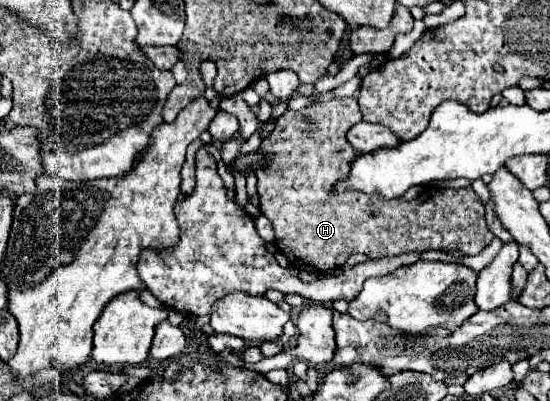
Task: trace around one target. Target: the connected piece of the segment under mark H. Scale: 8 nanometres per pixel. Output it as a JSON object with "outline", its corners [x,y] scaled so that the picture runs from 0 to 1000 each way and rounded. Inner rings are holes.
{"outline":[[[600,229],[578,234],[578,254],[564,269],[553,269],[564,299],[575,299],[578,319],[556,319],[549,299],[549,274],[542,279],[516,279],[502,299],[502,319],[480,344],[476,374],[491,379],[487,419],[464,424],[469,439],[469,484],[473,489],[473,524],[495,554],[502,579],[505,623],[527,648],[538,673],[553,678],[600,678],[622,663],[633,638],[658,628],[669,643],[698,643],[698,638],[724,638],[735,628],[771,628],[771,623],[836,623],[844,633],[865,638],[880,613],[887,613],[898,594],[891,579],[884,544],[880,544],[880,504],[873,489],[851,469],[775,469],[760,494],[738,504],[731,494],[695,499],[687,489],[600,489],[593,499],[593,479],[600,479],[600,459],[629,439],[629,399],[644,389],[636,359],[622,344],[636,324],[636,314],[658,299],[651,254],[644,244],[604,244]],[[582,334],[604,334],[604,344],[585,344]]]}

